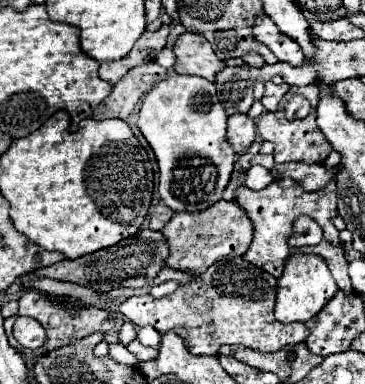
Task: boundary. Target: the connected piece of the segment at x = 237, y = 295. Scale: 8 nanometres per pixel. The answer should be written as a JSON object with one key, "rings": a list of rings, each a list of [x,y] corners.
{"rings":[[[233,258],[233,260],[215,262],[207,272],[179,286],[173,294],[167,294],[163,298],[153,298],[151,294],[127,298],[125,302],[119,304],[119,312],[139,328],[153,326],[161,334],[169,330],[177,332],[185,340],[187,348],[191,348],[191,354],[197,356],[213,356],[223,344],[243,344],[259,352],[275,352],[281,350],[283,346],[305,342],[305,338],[309,336],[309,328],[305,324],[281,324],[275,320],[273,316],[275,288],[277,288],[277,280],[271,274],[249,264],[245,258]]]}

